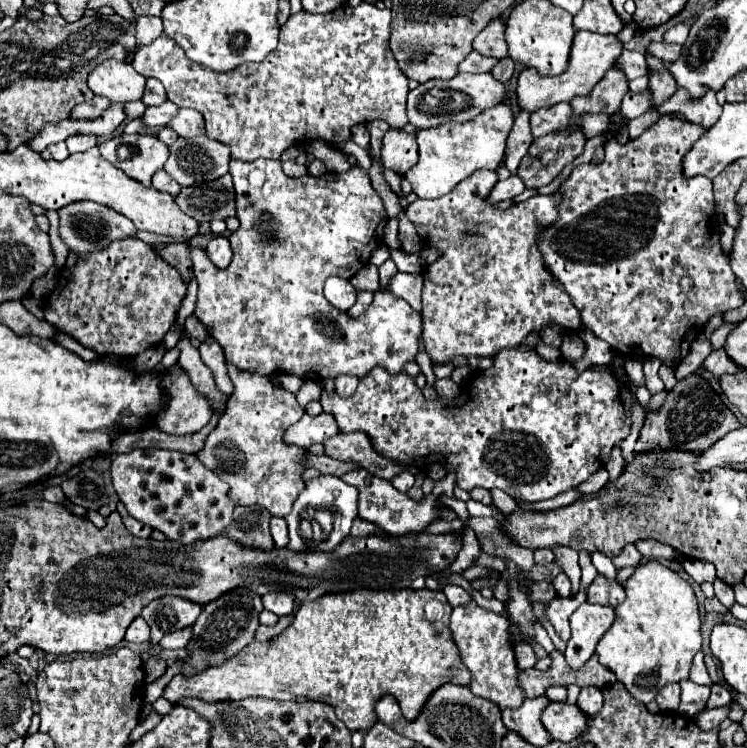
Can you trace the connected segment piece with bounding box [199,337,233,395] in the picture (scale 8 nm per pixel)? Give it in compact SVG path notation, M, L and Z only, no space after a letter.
M209 337L207 341L201 343L199 353L201 353L201 357L203 357L203 363L205 363L209 369L213 369L213 373L215 373L215 381L217 381L219 389L221 389L223 393L229 393L229 395L231 395L231 393L233 393L233 385L231 385L231 379L227 377L223 349L215 343L215 339Z

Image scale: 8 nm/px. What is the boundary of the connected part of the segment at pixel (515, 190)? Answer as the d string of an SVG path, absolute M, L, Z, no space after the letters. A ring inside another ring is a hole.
M511 175L509 179L495 183L495 187L491 189L491 193L487 195L487 201L489 201L491 205L495 205L495 203L501 203L501 201L507 201L507 199L517 197L517 195L521 195L523 191L525 191L523 181L519 181L519 177L515 177L515 175Z

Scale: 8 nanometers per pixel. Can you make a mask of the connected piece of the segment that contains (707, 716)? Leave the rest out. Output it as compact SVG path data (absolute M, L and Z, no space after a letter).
M723 705L723 707L717 707L717 709L703 709L701 713L695 715L695 723L699 729L703 731L709 731L713 727L717 727L727 715L729 715L729 705Z

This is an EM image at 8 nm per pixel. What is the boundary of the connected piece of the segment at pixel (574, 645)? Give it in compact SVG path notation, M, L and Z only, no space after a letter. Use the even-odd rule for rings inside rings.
M583 603L571 615L571 639L565 649L565 661L579 669L593 653L597 641L613 625L615 609L611 605L591 605Z

